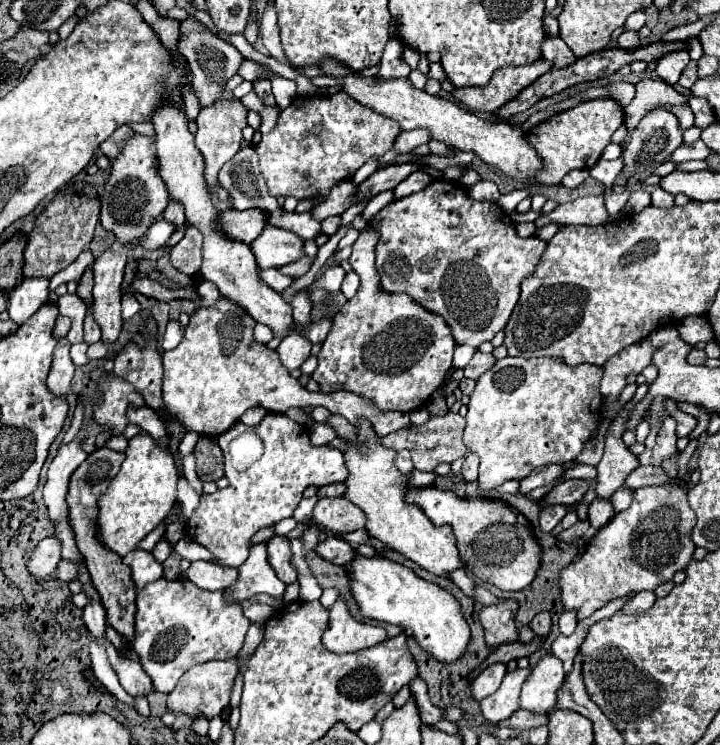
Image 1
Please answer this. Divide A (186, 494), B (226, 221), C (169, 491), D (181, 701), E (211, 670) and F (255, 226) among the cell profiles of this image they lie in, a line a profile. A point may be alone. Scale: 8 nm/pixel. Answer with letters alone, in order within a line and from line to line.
A
B F
C
D E

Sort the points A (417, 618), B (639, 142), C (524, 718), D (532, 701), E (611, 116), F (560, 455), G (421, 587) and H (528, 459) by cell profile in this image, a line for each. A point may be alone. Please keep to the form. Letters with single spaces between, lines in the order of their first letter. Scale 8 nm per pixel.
A G
B
C
D
E
F H

